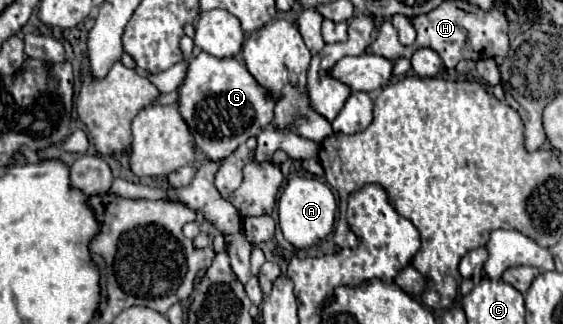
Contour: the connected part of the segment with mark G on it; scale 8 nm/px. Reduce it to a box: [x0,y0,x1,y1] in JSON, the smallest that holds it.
[178,52,276,160]

